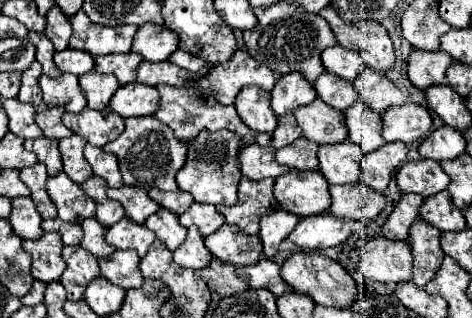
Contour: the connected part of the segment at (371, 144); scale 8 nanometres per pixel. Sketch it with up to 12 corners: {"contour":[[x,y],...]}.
{"contour":[[357,99],[345,121],[363,153],[385,145],[381,115]]}

